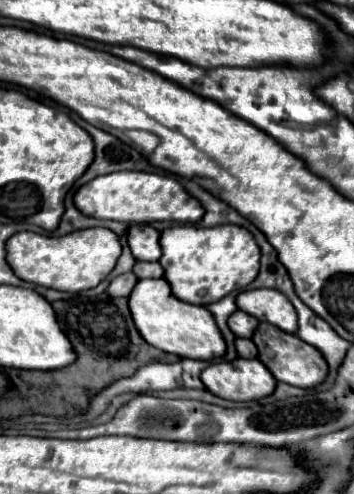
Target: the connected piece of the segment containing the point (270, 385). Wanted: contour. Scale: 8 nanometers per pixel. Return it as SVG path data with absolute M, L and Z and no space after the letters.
M243 357L207 365L201 381L207 391L229 401L251 401L271 395L277 383L259 359Z

